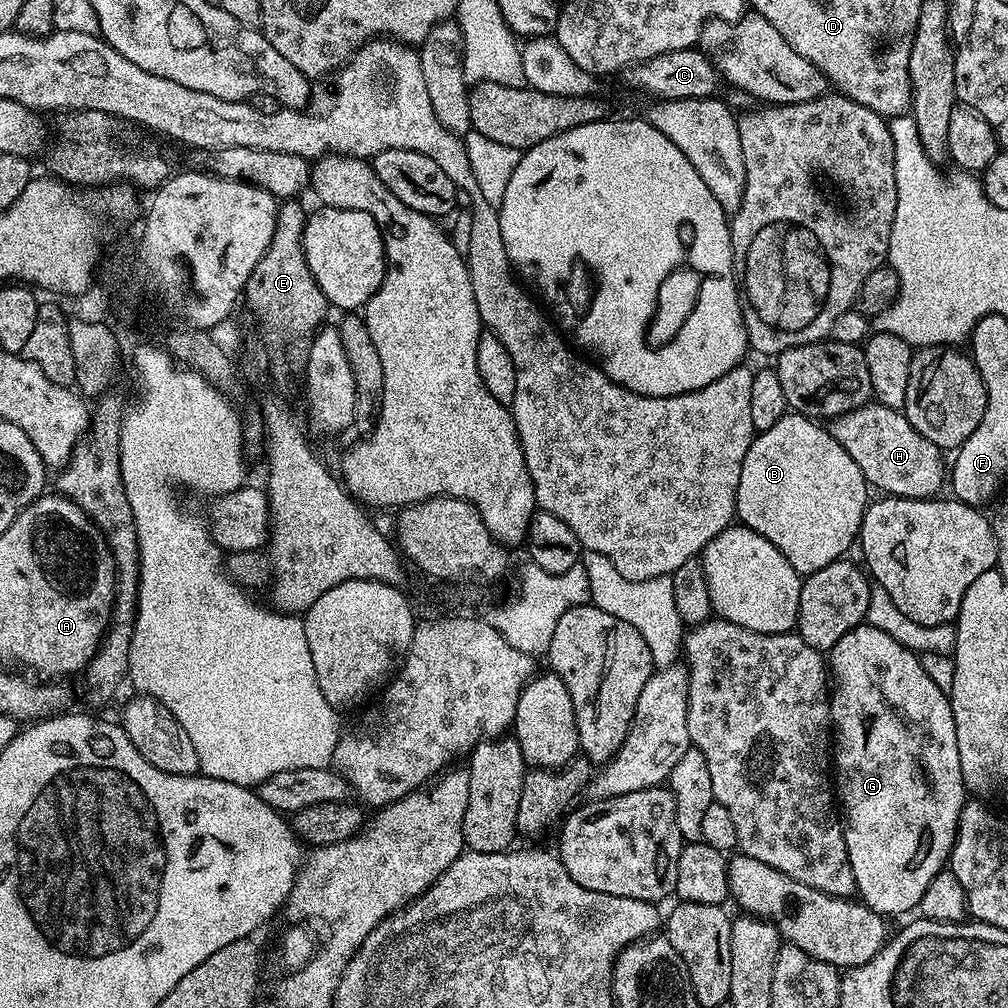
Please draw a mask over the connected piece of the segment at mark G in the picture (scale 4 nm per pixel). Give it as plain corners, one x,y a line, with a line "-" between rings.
867,622
854,630
842,634
830,653
830,680
834,687
830,692
830,724
834,729
834,784
838,789
838,800
844,803
842,808
842,827
844,845
848,851
848,861
856,879
856,892
859,899
885,918
900,916
903,912
919,909
922,894
926,886
934,882
940,872
945,871
952,855
952,843
956,840
956,825
960,822
960,812
966,803
966,789
962,778
962,766
958,758
958,738
954,726
952,701
949,693
938,690
934,678
926,674
924,661
917,653
904,648
885,630
876,629

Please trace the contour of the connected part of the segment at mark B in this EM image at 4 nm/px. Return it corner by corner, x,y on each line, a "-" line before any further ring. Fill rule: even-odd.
786,414
770,430
756,432
750,450
742,458
742,474
738,478
736,515
745,528
774,542
778,550
801,574
817,572
830,562
847,557
857,543
862,518
870,503
870,485
864,480
858,462
838,446
838,442
815,419

